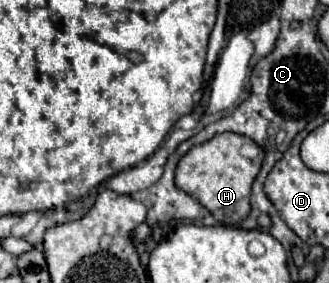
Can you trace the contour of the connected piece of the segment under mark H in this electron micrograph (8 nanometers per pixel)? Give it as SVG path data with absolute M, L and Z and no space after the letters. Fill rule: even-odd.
M220 133L214 135L210 141L194 145L176 167L176 187L192 195L194 199L204 205L218 223L222 225L238 225L250 213L250 187L256 179L260 165L264 161L264 151L252 139L238 135L238 133ZM244 145L252 145L256 151L252 157L242 153Z

